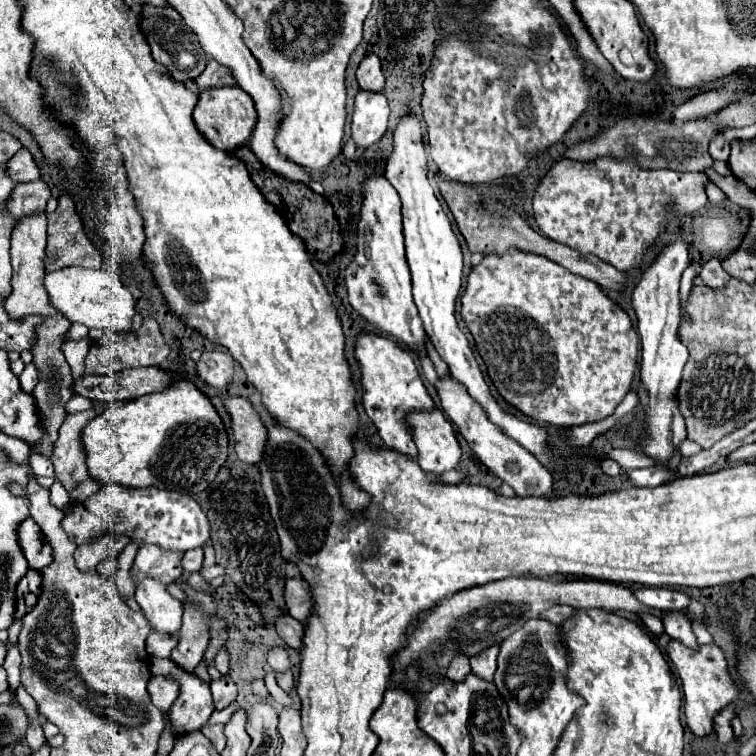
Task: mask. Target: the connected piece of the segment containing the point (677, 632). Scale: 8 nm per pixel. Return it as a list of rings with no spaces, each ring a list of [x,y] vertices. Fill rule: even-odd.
[[[668,612],[664,616],[664,628],[666,628],[666,634],[672,638],[672,640],[680,640],[684,642],[684,646],[692,646],[692,650],[696,650],[698,642],[696,642],[696,636],[692,632],[692,626],[690,622],[686,620],[686,616],[682,612]]]

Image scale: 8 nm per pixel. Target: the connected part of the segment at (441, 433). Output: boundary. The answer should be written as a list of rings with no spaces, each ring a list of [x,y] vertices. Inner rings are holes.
[[[434,408],[432,412],[414,410],[406,422],[418,448],[418,464],[422,470],[434,474],[458,466],[462,450],[454,436],[452,424],[440,408]]]

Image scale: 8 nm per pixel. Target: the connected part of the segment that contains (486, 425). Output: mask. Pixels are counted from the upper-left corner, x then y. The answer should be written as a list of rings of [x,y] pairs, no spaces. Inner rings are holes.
[[[448,374],[444,378],[438,378],[434,388],[438,392],[444,414],[448,414],[448,418],[458,426],[460,434],[466,438],[470,448],[476,452],[480,462],[490,472],[494,472],[502,482],[510,484],[518,496],[550,496],[550,492],[552,492],[550,472],[532,454],[528,454],[528,450],[524,450],[524,446],[520,446],[516,440],[508,438],[500,430],[500,426],[496,426],[494,422],[488,422],[488,416],[484,414],[484,410],[480,410],[480,406],[476,406],[476,402],[472,402],[472,398],[470,398],[468,390],[464,390],[464,386],[460,386]]]

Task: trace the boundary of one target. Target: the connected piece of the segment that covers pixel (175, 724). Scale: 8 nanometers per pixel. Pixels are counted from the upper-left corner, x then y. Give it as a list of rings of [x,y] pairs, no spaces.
[[[152,658],[150,672],[172,674],[180,682],[180,696],[168,712],[172,736],[178,738],[200,730],[214,712],[210,686],[204,684],[196,674],[188,674],[182,668],[178,668],[170,658]]]

